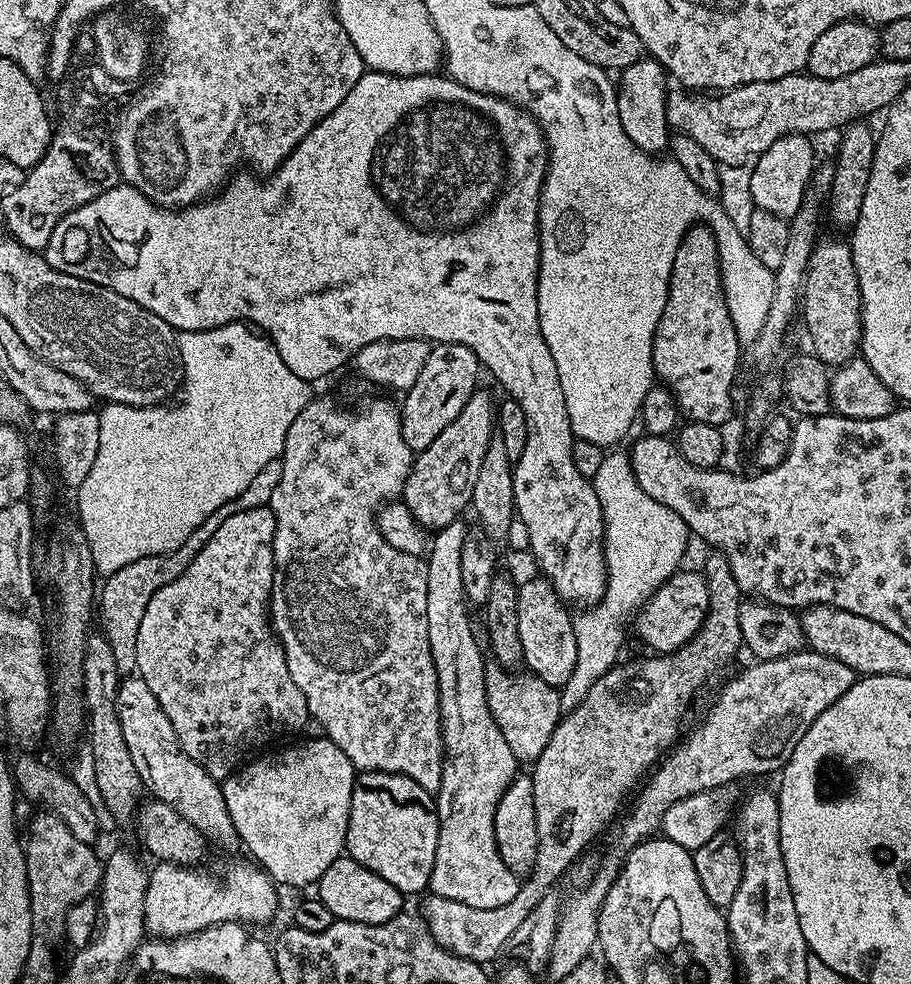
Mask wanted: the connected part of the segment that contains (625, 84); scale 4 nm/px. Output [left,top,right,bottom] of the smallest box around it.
[616,58,670,154]

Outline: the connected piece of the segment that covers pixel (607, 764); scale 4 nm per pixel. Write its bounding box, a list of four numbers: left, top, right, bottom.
[422,552,744,966]

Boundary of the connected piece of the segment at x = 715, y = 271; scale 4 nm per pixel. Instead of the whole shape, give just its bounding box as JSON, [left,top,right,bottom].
[650,226,742,426]

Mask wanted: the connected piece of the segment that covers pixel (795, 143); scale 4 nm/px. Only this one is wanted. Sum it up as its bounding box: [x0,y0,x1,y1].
[750,135,817,220]

